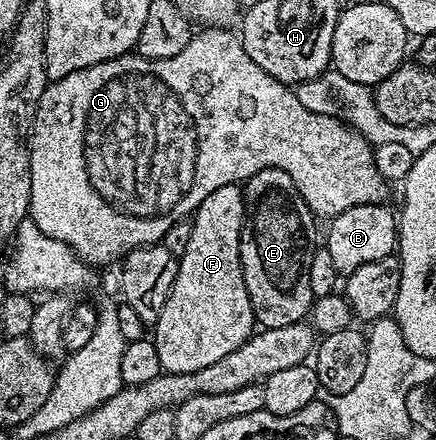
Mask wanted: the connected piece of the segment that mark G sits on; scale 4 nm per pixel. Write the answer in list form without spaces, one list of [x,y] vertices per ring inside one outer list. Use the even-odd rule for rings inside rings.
[[[207,27],[196,32],[191,42],[169,59],[149,59],[140,57],[138,52],[122,53],[119,57],[109,59],[105,63],[97,63],[93,67],[85,67],[81,71],[73,71],[73,75],[65,75],[61,79],[50,82],[41,95],[39,108],[35,111],[35,120],[29,134],[31,150],[31,211],[29,219],[45,231],[53,239],[61,239],[81,260],[92,267],[107,265],[110,261],[118,262],[139,246],[158,245],[173,227],[175,221],[186,221],[195,210],[217,191],[217,187],[225,187],[232,183],[245,183],[257,171],[280,169],[293,179],[297,191],[311,208],[311,212],[319,219],[330,219],[354,205],[364,205],[370,201],[383,203],[388,200],[388,182],[384,180],[375,162],[375,149],[362,133],[352,129],[350,125],[330,117],[317,115],[297,99],[295,89],[283,82],[273,79],[245,51],[242,40],[231,34],[227,27]]]

